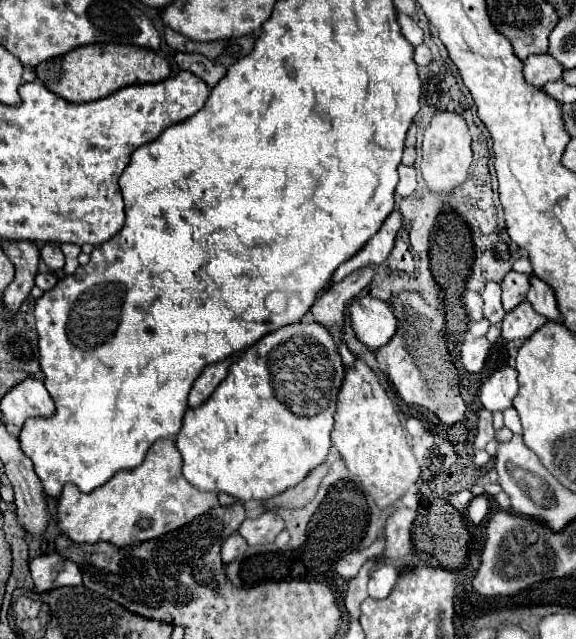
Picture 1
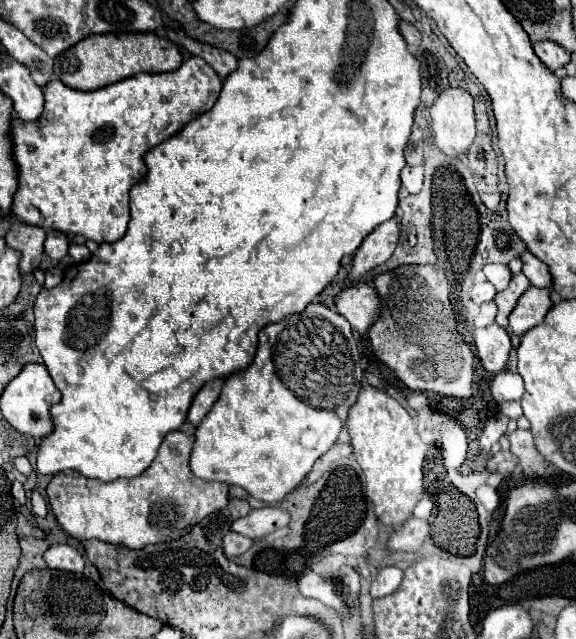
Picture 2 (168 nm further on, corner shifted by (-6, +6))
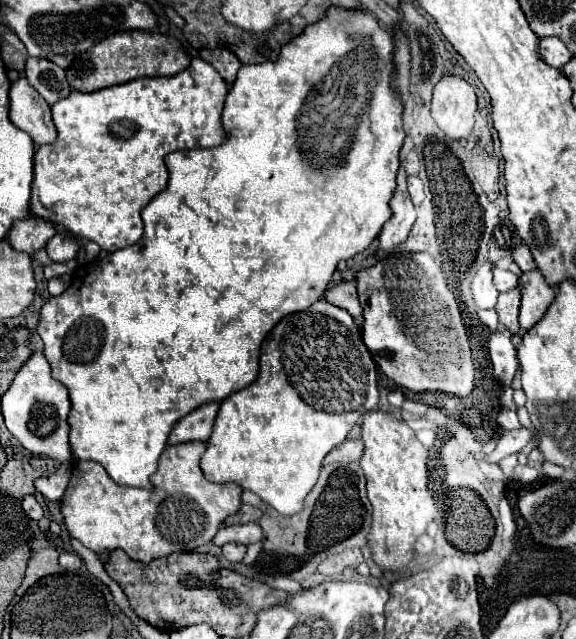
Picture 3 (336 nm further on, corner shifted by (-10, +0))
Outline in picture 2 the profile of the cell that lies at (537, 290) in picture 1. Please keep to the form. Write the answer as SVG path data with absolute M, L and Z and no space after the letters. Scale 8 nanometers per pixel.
M526 250L520 258L522 258L522 262L524 262L522 272L524 272L526 278L530 280L530 284L536 286L536 288L552 290L552 282L554 282L554 280L552 280L552 276L550 276L548 266L546 266L542 260L538 260L536 256L532 256L528 250Z

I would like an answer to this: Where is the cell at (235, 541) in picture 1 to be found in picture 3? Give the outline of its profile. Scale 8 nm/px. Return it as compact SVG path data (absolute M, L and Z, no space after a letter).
M230 542L230 544L224 544L224 546L222 546L222 554L224 554L224 558L226 558L228 562L242 562L242 558L244 558L244 554L246 554L246 546L244 546L244 544L234 544L234 542Z

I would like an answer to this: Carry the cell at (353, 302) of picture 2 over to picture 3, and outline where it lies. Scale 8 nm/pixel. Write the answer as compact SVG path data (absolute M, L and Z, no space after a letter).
M340 282L334 288L328 288L324 298L330 304L348 310L354 318L362 316L362 306L358 302L358 294L356 294L356 284L354 282Z

